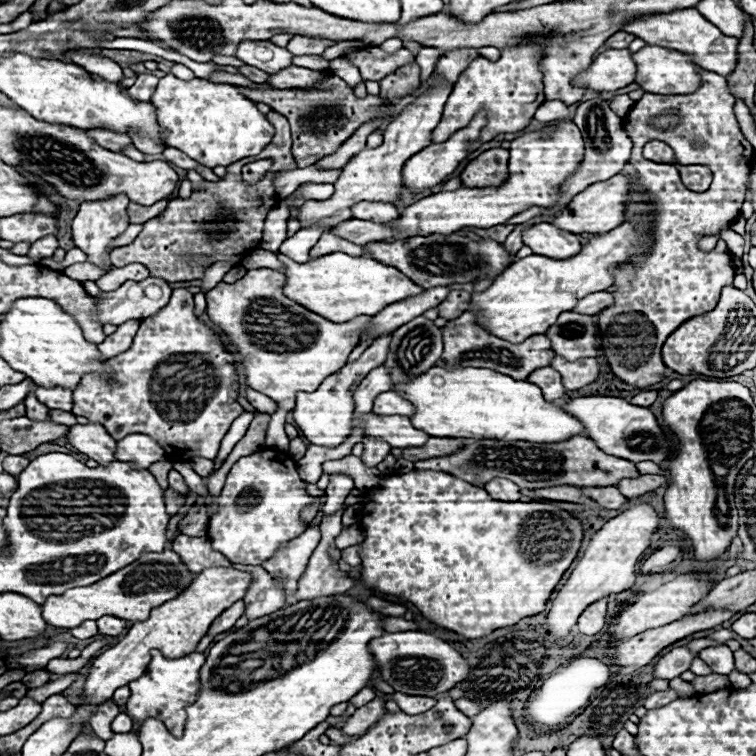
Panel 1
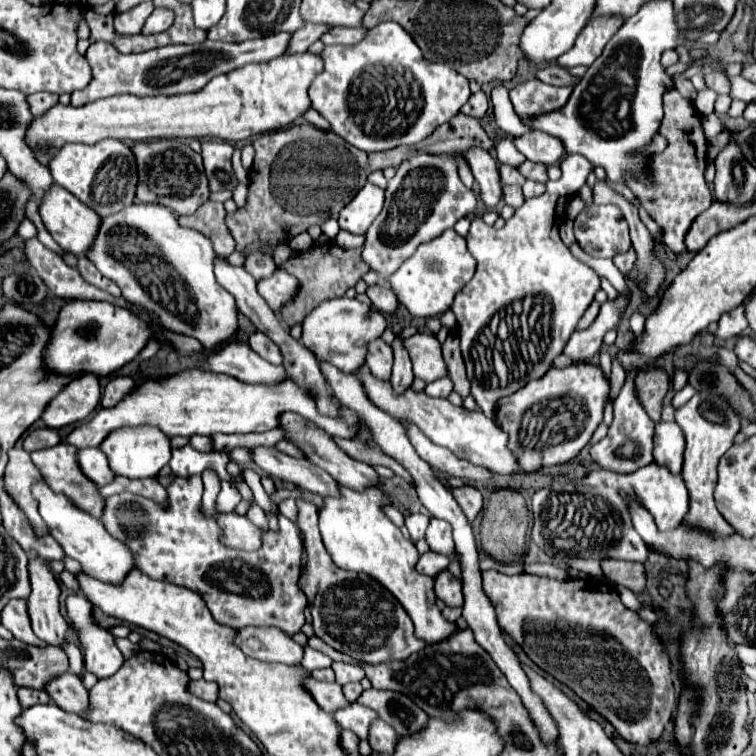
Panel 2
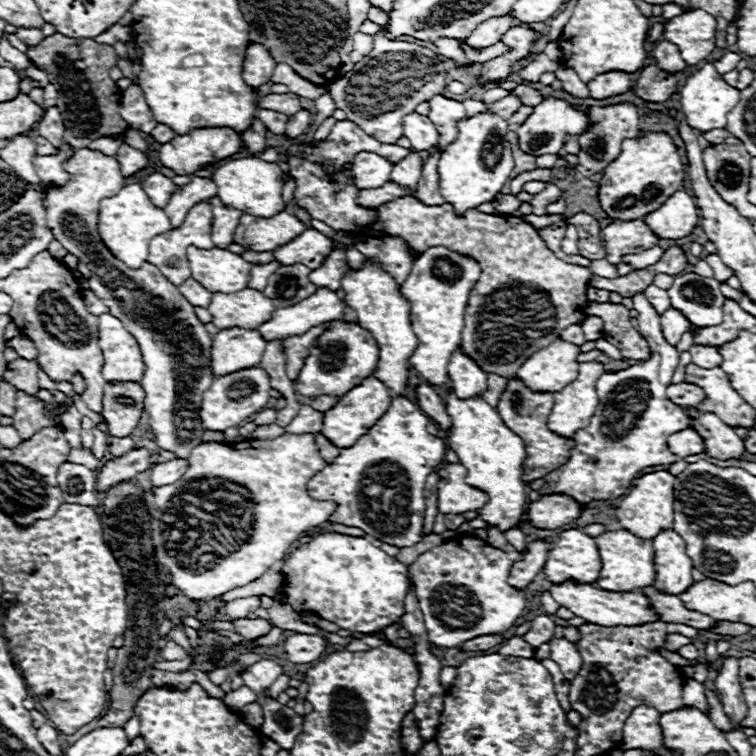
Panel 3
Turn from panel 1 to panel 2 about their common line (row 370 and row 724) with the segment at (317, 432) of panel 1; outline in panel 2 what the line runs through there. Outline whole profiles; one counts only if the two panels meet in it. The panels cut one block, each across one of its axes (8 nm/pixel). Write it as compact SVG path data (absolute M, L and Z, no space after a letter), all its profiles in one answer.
M354 702L354 704L348 704L346 708L340 708L332 714L332 718L338 722L340 730L350 730L354 732L360 740L366 740L366 726L370 726L370 722L374 718L378 718L374 714L374 710Z

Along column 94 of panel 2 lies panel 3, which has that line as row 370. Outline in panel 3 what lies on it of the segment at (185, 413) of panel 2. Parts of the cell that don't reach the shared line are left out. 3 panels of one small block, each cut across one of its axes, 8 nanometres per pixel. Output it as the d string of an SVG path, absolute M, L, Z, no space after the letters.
M442 246L426 250L418 256L402 284L402 296L410 302L410 322L412 330L418 338L418 346L410 356L408 364L430 384L446 384L448 382L448 360L454 348L460 344L460 334L464 328L464 310L468 302L468 294L478 280L480 266L470 260L454 254Z

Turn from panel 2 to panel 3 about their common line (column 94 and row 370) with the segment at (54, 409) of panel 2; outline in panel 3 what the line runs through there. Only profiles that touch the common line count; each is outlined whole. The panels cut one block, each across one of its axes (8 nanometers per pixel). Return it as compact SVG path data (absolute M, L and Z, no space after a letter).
M366 262L362 270L352 270L346 278L342 278L342 290L346 292L346 300L350 308L358 312L360 326L366 328L372 338L378 344L380 350L380 364L376 368L376 376L386 382L388 388L392 388L396 394L402 394L406 390L408 380L408 358L416 350L416 334L410 326L410 306L400 296L400 288L396 282L384 274L380 266L374 266L372 262Z

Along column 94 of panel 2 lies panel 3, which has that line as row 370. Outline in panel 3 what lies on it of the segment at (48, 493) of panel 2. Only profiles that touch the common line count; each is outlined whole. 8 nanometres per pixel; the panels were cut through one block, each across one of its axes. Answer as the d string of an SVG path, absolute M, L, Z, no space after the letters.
M558 338L550 346L532 354L516 376L522 378L532 390L558 392L578 376L580 352L580 346Z

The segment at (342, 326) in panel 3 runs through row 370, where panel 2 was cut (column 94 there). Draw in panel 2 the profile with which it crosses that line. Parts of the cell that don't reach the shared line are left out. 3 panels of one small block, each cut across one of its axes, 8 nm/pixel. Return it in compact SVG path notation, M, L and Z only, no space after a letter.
M72 300L60 310L58 324L52 328L52 338L46 346L44 362L48 370L58 374L90 372L108 376L134 360L152 338L154 328L128 308L100 300Z

